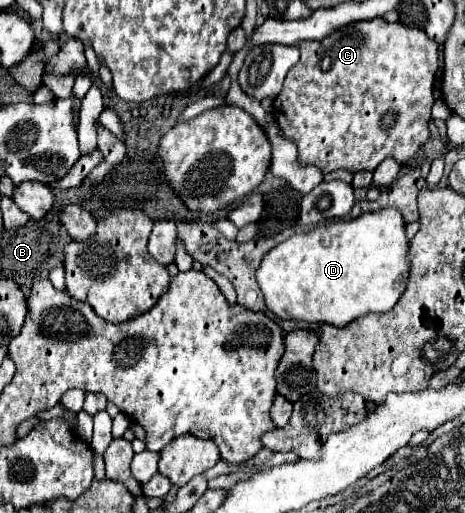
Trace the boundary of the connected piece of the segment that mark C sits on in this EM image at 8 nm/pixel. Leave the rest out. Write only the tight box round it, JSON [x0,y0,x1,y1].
[273,18,439,174]

